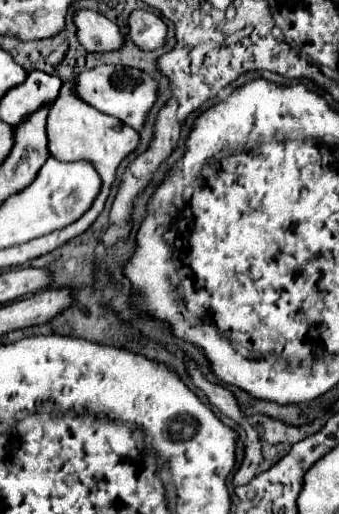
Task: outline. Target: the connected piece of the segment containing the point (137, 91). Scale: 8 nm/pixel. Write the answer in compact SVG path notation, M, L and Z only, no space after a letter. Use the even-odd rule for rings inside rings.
M99 65L95 69L83 71L75 79L75 83L77 83L77 95L83 101L91 103L93 107L97 107L107 115L121 119L123 123L131 125L137 131L143 129L147 113L151 111L159 95L159 83L151 75L147 75L141 69L125 67L125 65Z

